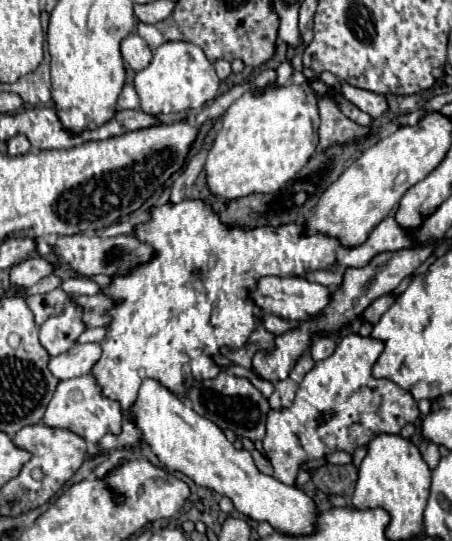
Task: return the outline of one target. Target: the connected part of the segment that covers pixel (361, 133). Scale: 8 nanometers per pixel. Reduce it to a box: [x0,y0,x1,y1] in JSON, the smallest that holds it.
[318,95,372,149]

